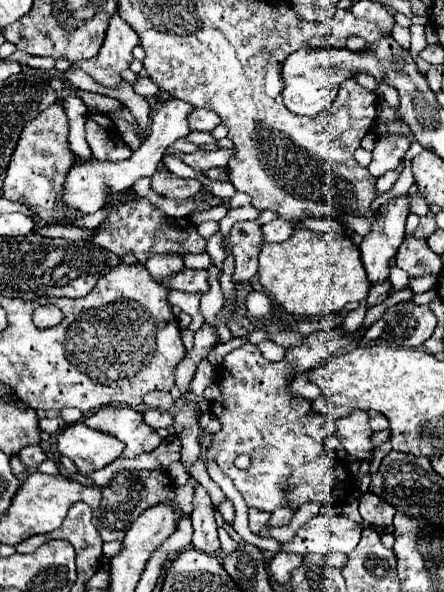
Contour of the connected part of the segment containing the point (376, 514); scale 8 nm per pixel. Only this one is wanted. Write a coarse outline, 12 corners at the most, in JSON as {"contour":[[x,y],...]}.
{"contour":[[374,493],[360,497],[360,515],[372,527],[390,527],[396,509]]}

